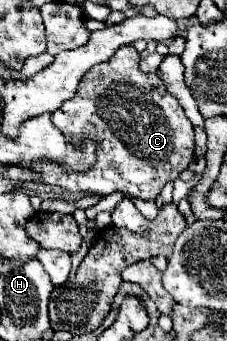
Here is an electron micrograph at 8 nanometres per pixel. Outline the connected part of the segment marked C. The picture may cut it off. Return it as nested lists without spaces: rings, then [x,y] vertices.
[[[125,45],[125,47],[117,49],[117,53],[107,63],[95,65],[81,79],[81,85],[73,99],[65,101],[63,107],[59,107],[55,113],[51,113],[53,125],[67,137],[69,143],[73,143],[77,147],[87,139],[97,143],[97,151],[95,151],[97,161],[87,173],[69,171],[69,169],[63,169],[61,165],[55,165],[49,161],[33,161],[33,163],[17,163],[17,165],[39,173],[41,177],[37,179],[37,183],[57,185],[57,187],[63,187],[73,193],[85,191],[85,193],[95,193],[95,195],[109,195],[109,193],[121,191],[121,193],[129,193],[137,199],[155,201],[155,197],[161,193],[163,185],[167,181],[177,179],[187,169],[187,165],[193,161],[195,141],[193,141],[193,125],[185,117],[181,103],[167,91],[159,73],[143,73],[139,69],[139,61],[141,61],[141,57],[135,47]]]

